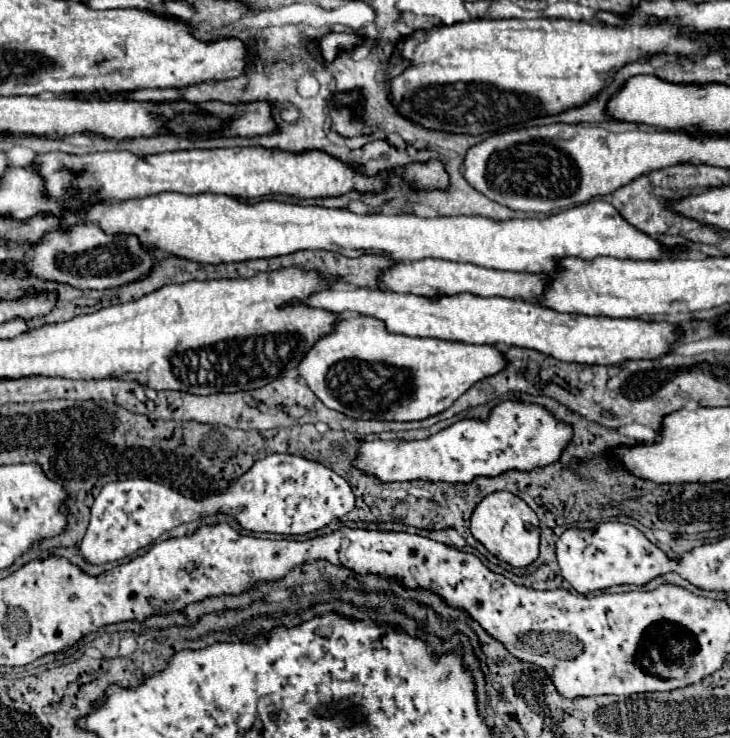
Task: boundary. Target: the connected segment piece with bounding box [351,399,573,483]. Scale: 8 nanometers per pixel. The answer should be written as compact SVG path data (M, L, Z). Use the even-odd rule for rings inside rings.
M507 399L495 405L485 421L461 419L423 441L361 441L351 465L365 475L377 477L383 483L389 483L393 479L471 483L477 477L497 477L511 469L533 471L537 467L551 465L559 461L563 449L571 439L571 425L557 421L547 407Z

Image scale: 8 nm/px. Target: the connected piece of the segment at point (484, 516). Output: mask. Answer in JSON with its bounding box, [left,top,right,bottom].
[471,491,539,567]

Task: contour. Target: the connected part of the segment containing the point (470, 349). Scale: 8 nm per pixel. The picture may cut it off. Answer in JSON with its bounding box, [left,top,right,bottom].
[299,315,507,421]

